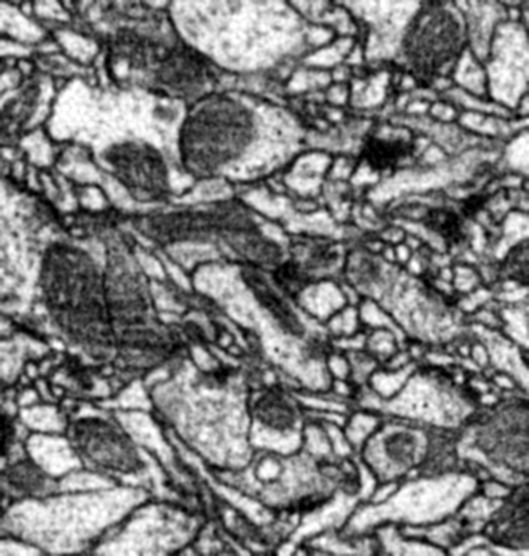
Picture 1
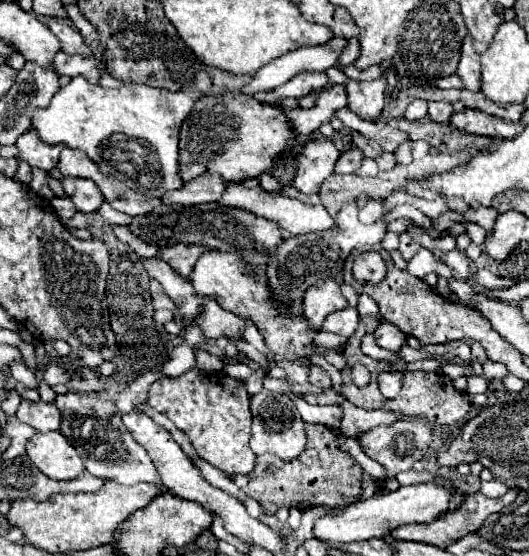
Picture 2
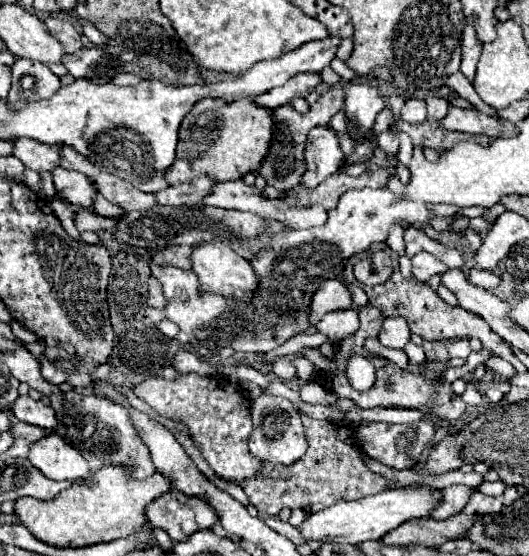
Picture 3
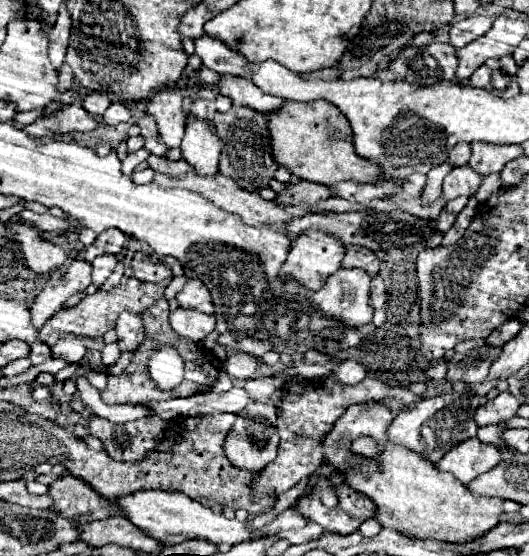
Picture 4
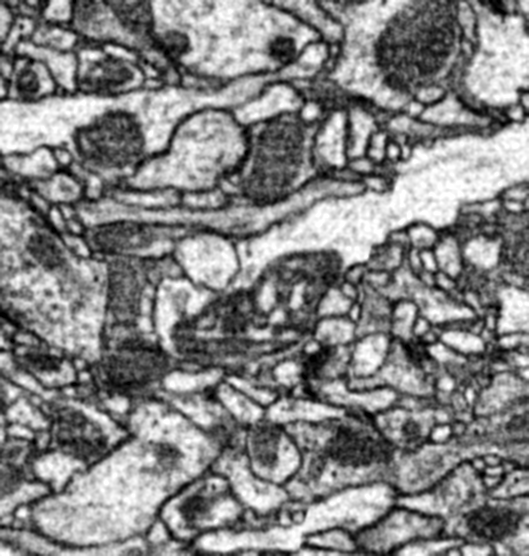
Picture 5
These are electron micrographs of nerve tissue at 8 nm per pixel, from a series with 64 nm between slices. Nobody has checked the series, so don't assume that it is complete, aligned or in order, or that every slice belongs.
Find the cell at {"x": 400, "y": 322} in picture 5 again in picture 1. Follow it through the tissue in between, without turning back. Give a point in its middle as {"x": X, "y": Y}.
{"x": 382, "y": 341}

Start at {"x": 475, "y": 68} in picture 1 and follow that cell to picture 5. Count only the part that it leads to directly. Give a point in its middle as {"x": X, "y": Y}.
{"x": 467, "y": 19}

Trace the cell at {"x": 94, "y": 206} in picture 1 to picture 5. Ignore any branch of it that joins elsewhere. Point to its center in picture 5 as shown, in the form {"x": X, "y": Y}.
{"x": 62, "y": 188}

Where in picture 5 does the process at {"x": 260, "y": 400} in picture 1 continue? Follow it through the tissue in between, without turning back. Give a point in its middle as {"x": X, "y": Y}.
{"x": 274, "y": 457}

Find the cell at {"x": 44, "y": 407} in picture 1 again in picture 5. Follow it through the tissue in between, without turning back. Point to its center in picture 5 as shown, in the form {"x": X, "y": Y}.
{"x": 22, "y": 412}

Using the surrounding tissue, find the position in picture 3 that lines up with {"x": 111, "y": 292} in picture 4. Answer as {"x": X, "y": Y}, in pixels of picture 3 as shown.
{"x": 417, "y": 292}

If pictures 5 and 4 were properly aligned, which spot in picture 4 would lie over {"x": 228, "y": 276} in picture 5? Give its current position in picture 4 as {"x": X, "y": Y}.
{"x": 298, "y": 268}

